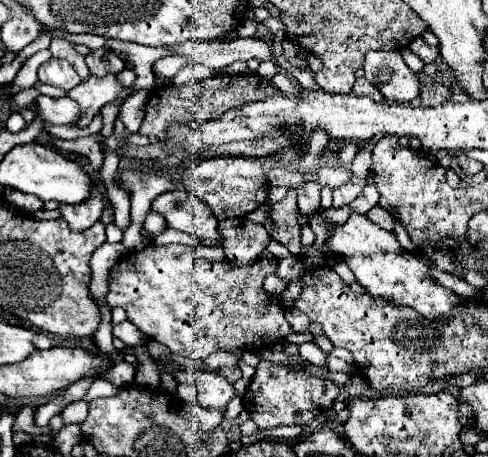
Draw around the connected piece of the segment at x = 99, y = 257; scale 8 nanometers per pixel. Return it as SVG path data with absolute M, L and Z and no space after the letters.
M104 242L102 246L98 246L98 250L94 250L92 260L90 260L90 268L92 268L92 282L90 282L90 294L98 300L106 294L106 278L110 268L120 262L120 258L126 254L126 248L122 244L110 244Z

